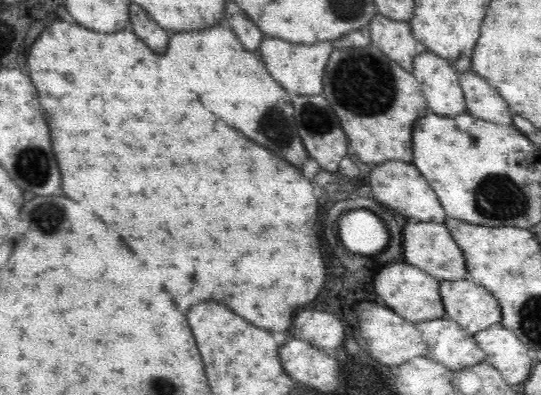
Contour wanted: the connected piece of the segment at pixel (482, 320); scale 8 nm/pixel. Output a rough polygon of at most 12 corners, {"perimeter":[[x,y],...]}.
{"perimeter":[[470,279],[440,280],[446,317],[476,335],[501,307]]}

